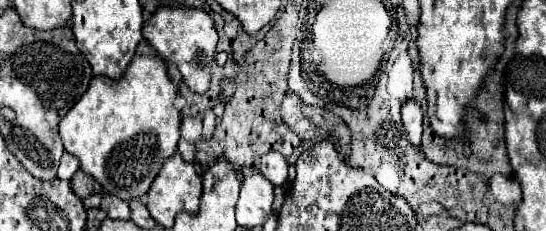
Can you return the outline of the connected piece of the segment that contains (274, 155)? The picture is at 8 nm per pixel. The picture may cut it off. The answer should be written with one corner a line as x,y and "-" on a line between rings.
267,152
261,158
261,168
259,172
273,184
273,186
283,186
287,182
287,160
279,152

